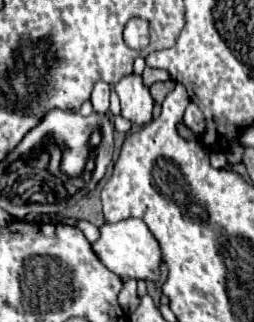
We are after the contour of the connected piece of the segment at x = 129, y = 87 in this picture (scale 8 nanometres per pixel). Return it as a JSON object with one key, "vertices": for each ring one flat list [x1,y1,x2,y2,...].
{"vertices":[[126,74,118,84,114,84,114,90,120,98,122,116,126,120,130,120,134,126,142,126,152,120,154,100,140,74]]}

